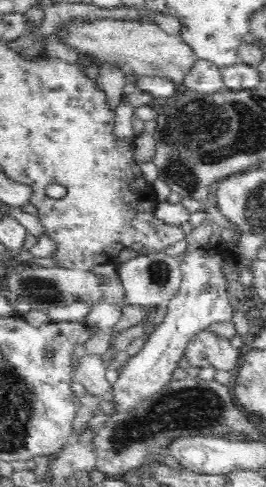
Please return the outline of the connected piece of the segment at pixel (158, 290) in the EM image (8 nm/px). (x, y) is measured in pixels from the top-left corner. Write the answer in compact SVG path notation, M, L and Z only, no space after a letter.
M163 252L137 255L121 266L117 271L124 287L124 302L131 306L160 307L177 294L182 281L179 257L171 257Z

